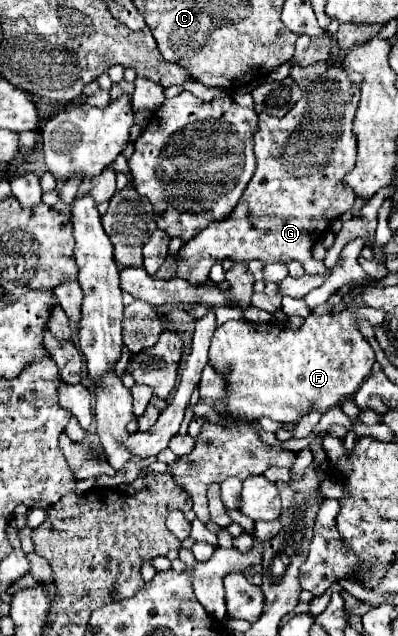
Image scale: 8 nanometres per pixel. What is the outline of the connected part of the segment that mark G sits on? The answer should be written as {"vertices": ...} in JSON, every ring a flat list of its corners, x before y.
{"vertices":[[333,64,321,76,317,76,303,92,303,98,283,116,275,118,269,114,259,114,259,130,255,134,255,158,257,170,247,184,235,210,223,220,213,222,201,231,191,242,179,250,177,263,179,278,191,284,203,284,209,270,229,256,238,262,243,260,263,260,263,262,289,262,297,260,303,264,307,274,325,274,327,266,311,256,313,246,327,234,333,220,343,216,355,204,355,194,341,184,341,178,353,168,357,144,353,136,353,118,359,102,359,86,363,82,361,74,349,72,343,64]]}

